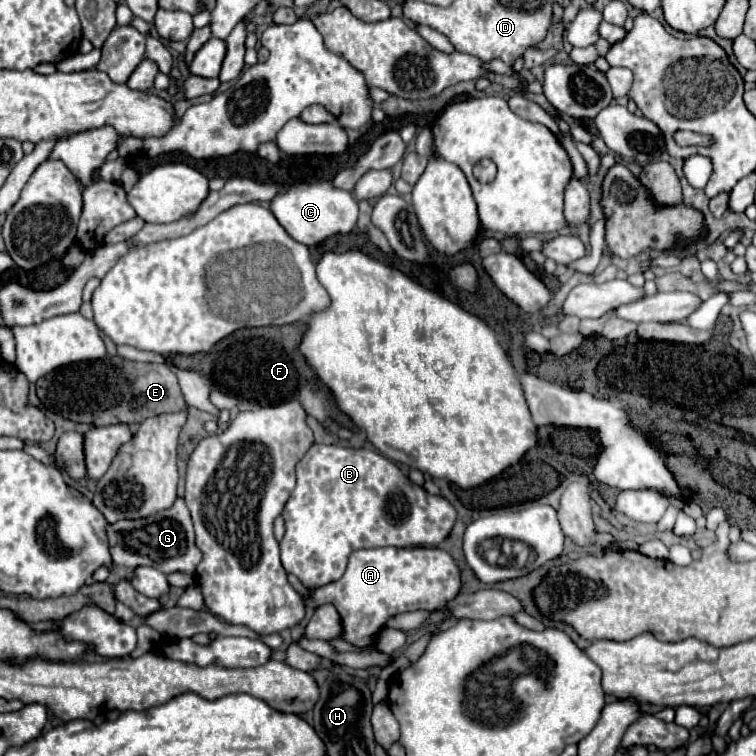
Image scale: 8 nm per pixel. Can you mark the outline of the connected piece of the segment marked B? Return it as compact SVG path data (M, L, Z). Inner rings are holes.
M313 444L297 464L297 486L283 508L283 520L283 568L295 574L305 586L323 586L343 576L351 550L381 546L431 546L443 542L451 534L457 512L447 498L427 494L421 486L407 480L407 476L403 476L391 460L369 448Z

